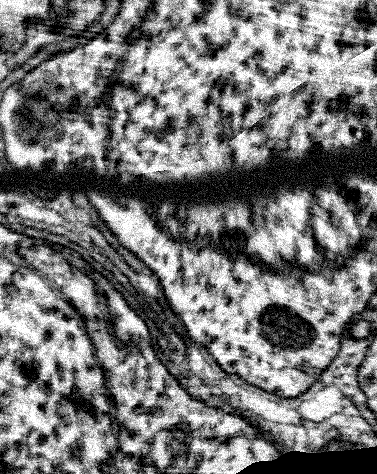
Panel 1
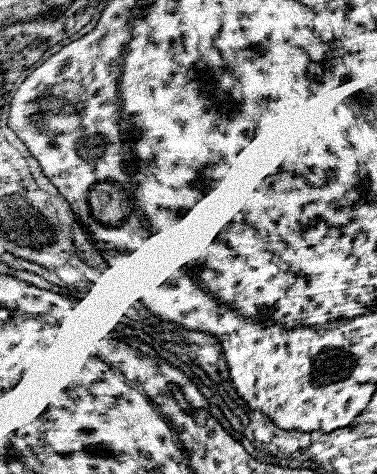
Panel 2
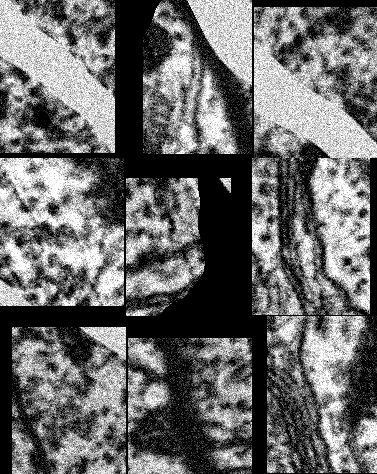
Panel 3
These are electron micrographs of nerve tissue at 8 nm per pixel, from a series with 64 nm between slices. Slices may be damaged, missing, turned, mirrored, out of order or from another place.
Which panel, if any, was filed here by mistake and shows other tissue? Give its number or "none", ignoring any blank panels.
none

